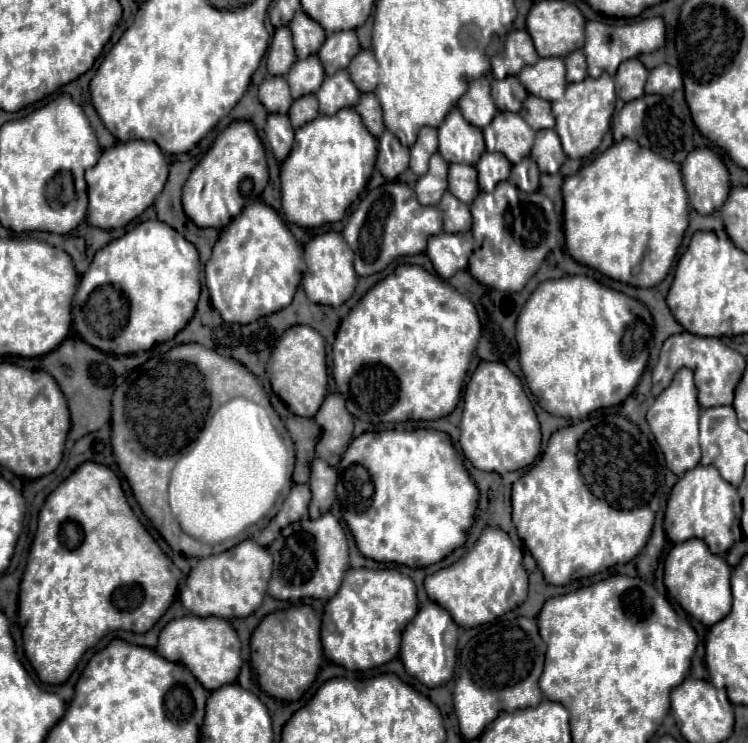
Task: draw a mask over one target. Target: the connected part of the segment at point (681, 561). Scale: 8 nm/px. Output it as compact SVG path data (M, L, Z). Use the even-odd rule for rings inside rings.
M688 539L682 543L676 543L666 561L664 561L664 585L672 597L682 605L686 613L690 613L694 619L704 623L706 627L712 627L718 623L724 615L728 615L732 607L732 593L730 593L730 571L732 567L720 557L710 553L706 543L702 539Z

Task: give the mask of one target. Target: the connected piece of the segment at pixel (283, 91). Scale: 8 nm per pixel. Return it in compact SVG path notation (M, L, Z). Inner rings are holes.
M266 77L260 83L258 97L268 113L286 113L292 105L292 97L284 77Z

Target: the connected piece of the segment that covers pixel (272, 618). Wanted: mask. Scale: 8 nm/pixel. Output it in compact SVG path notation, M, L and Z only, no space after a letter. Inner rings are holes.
M292 605L284 611L268 613L250 639L250 663L258 677L260 689L282 701L298 701L314 683L322 663L318 613L310 605Z

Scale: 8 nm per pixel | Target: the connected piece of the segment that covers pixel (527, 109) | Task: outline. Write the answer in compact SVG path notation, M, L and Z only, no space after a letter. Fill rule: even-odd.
M528 95L526 101L522 103L520 117L522 117L534 131L550 129L550 127L554 127L552 103L556 103L556 101L544 101L544 99L538 99L538 97L534 97L534 95Z

